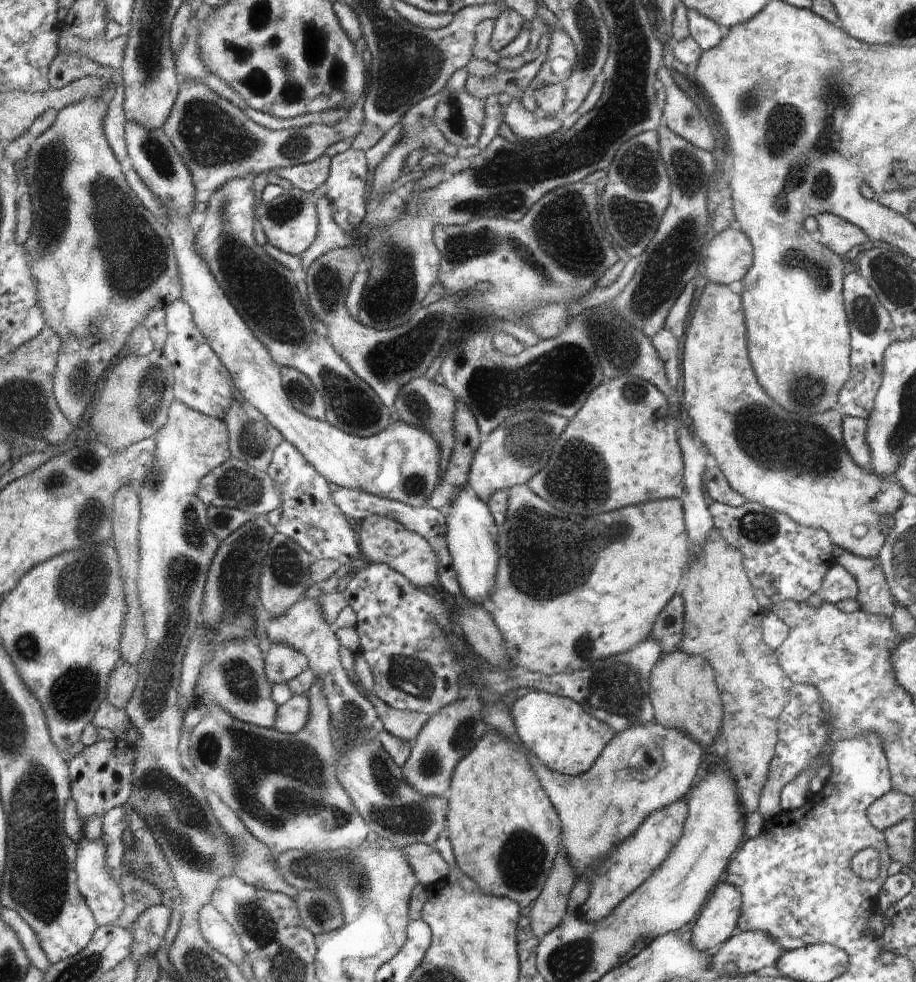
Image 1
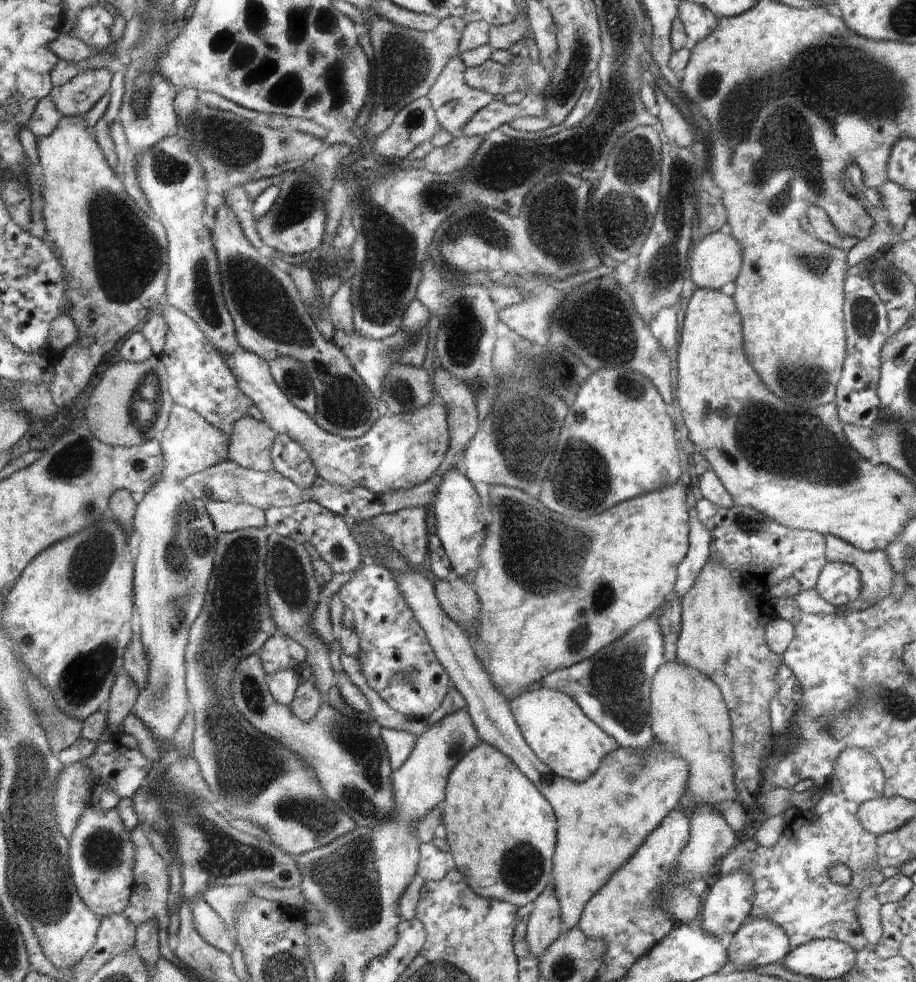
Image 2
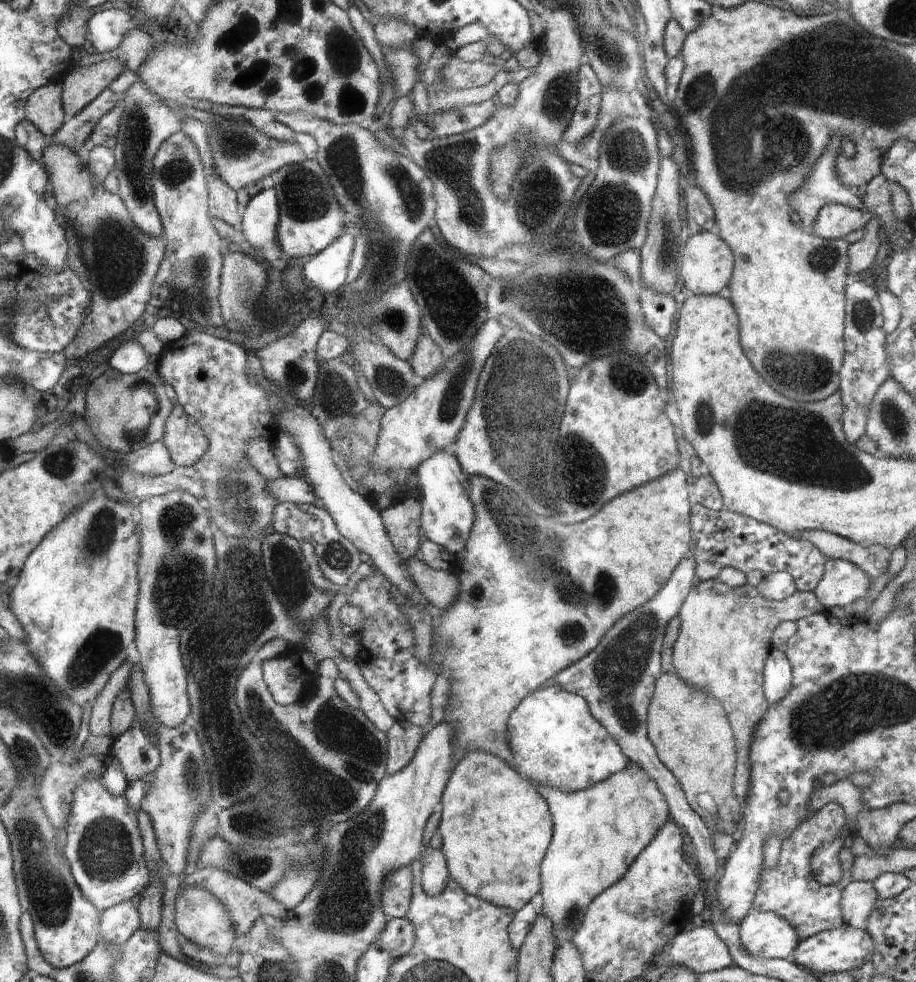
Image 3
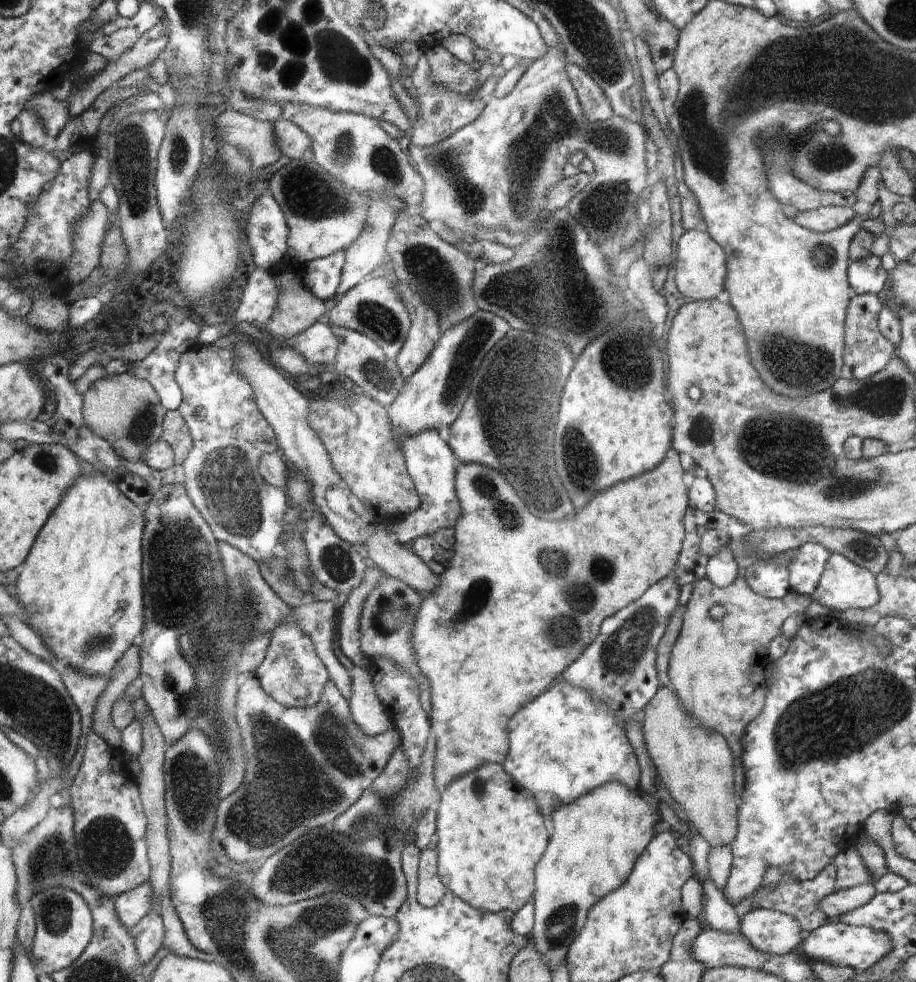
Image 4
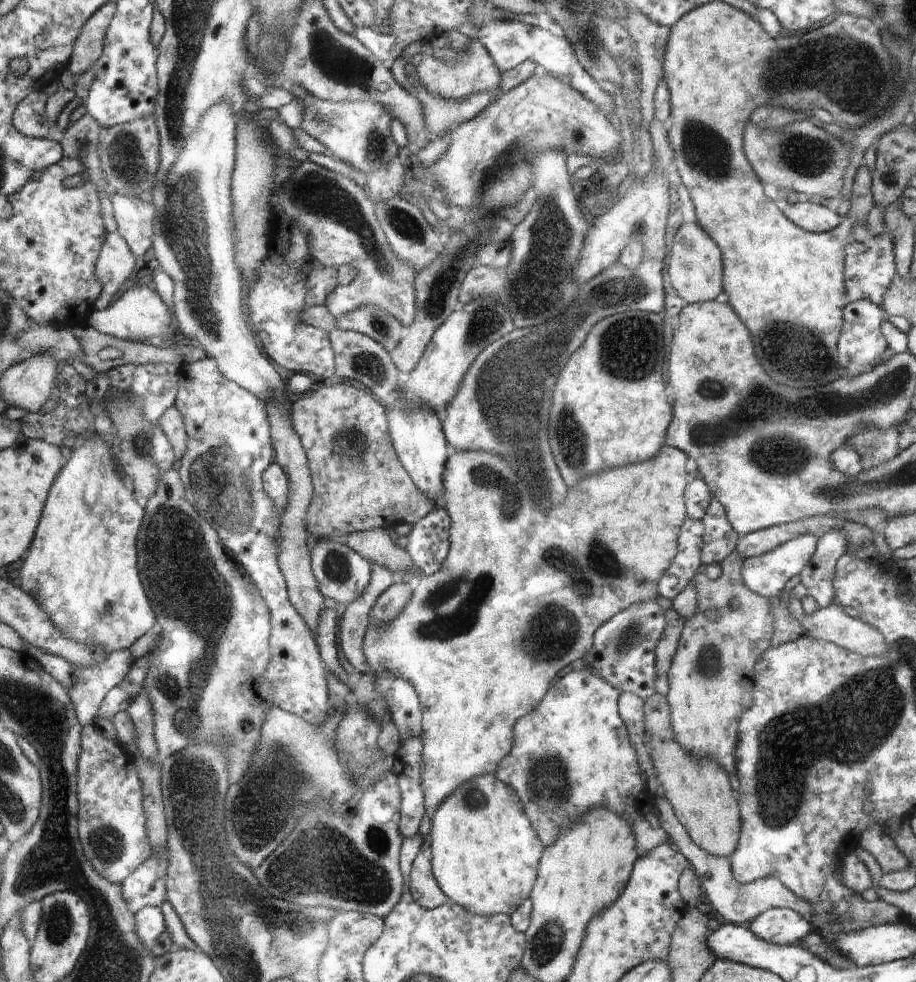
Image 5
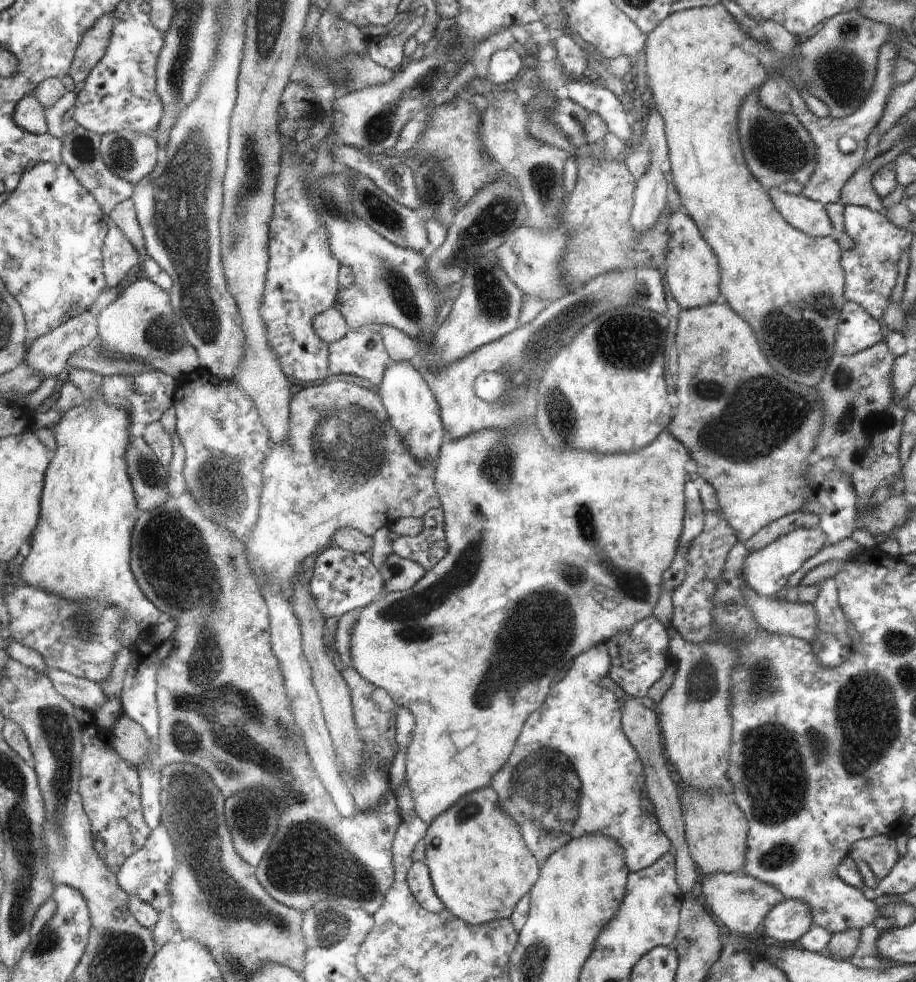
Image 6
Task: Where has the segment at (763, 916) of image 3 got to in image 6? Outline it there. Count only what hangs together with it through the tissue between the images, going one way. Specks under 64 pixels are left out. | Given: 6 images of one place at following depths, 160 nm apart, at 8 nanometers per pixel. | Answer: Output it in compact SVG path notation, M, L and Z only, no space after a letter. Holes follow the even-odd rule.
M784 899L764 917L764 936L776 942L798 943L813 925L810 907L798 899Z

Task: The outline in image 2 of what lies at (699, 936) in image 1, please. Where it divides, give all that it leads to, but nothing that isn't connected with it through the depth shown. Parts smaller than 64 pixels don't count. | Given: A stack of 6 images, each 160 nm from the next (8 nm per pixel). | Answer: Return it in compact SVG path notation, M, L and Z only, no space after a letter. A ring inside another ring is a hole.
M744 868L726 872L724 876L713 879L706 896L705 910L702 911L701 928L718 939L730 938L749 919L753 908L753 894L753 882Z

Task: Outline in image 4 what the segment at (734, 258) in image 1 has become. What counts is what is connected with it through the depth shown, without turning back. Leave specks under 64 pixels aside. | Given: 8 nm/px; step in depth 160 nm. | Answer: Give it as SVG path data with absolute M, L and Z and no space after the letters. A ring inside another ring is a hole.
M707 230L685 231L678 240L674 270L676 270L675 284L686 298L692 298L694 301L716 298L724 290L724 278L728 276L728 260L725 249L714 242Z

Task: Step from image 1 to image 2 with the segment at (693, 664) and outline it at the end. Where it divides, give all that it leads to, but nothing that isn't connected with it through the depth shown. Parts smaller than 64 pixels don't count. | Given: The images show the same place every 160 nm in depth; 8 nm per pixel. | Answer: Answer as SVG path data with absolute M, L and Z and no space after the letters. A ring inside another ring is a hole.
M665 661L651 682L650 716L655 740L689 762L689 789L696 803L712 805L726 816L731 827L740 831L746 822L746 812L734 790L733 760L730 760L733 732L730 732L726 700L718 684L697 668L680 661Z

